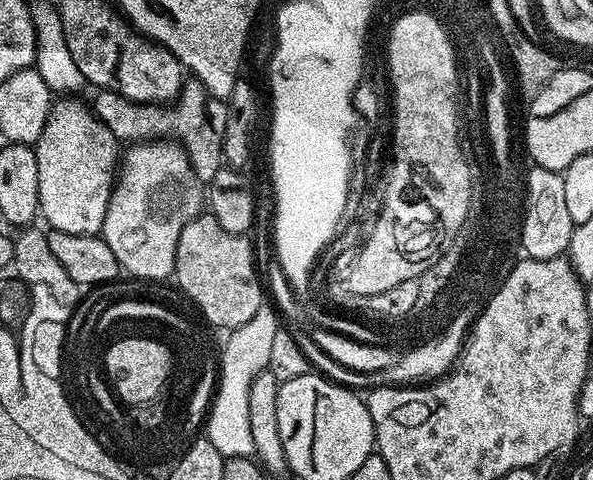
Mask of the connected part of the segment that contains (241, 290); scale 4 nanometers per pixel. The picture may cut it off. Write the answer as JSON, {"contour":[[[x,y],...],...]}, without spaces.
{"contour":[[[203,213],[184,225],[184,233],[180,233],[180,241],[176,243],[173,278],[178,279],[179,289],[198,306],[199,313],[214,327],[239,327],[252,321],[252,317],[263,310],[264,283],[261,278],[258,280],[258,271],[254,268],[254,247],[248,239],[245,234],[233,235],[211,213]]]}

